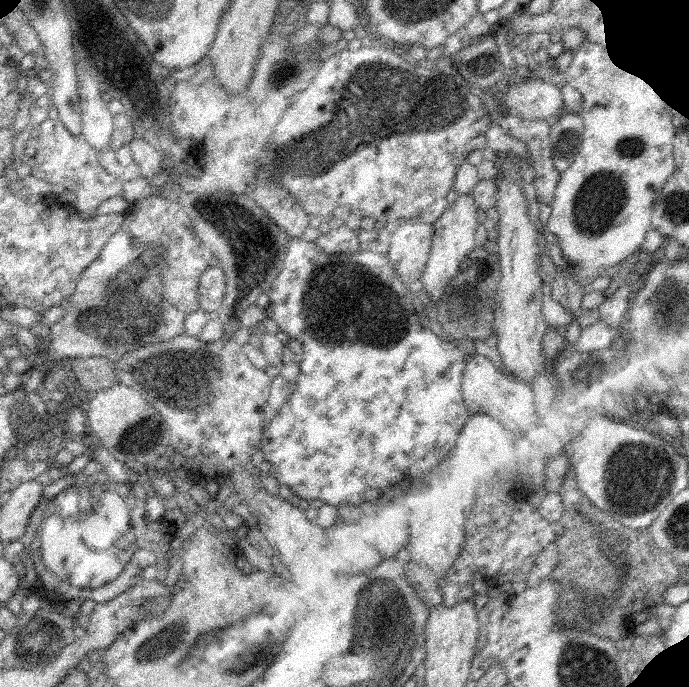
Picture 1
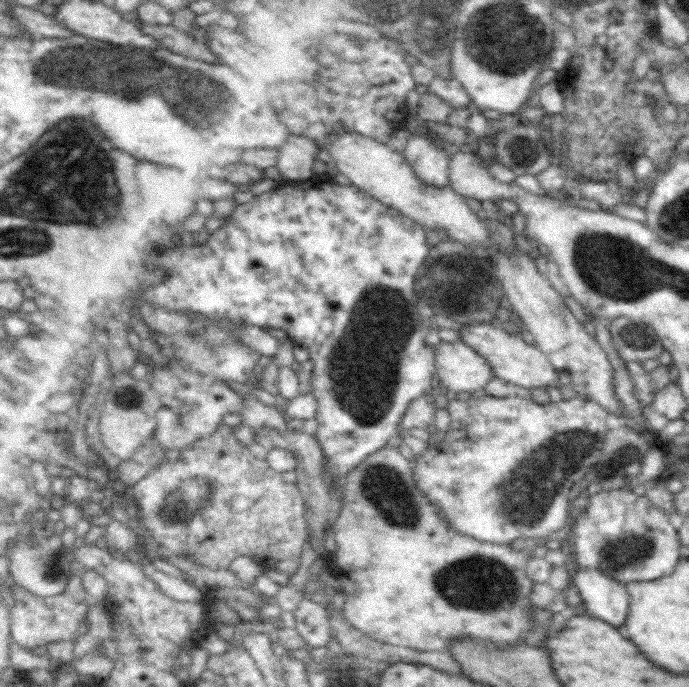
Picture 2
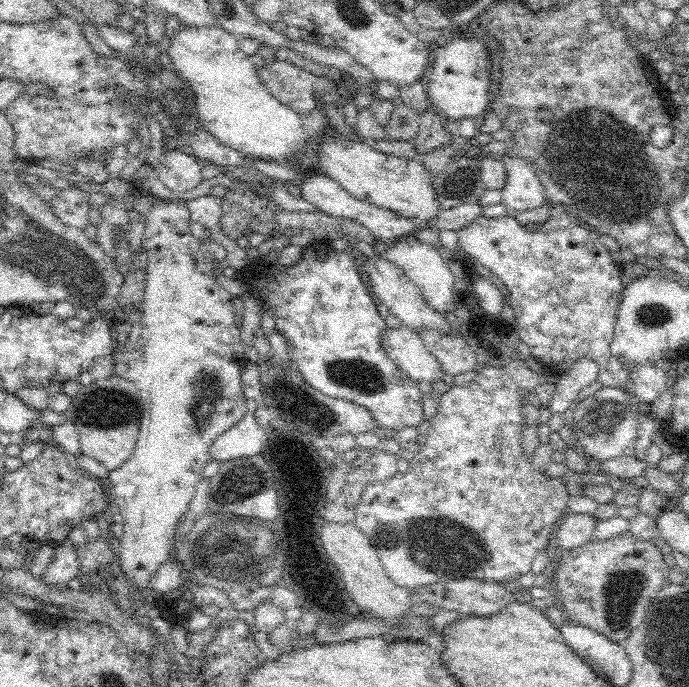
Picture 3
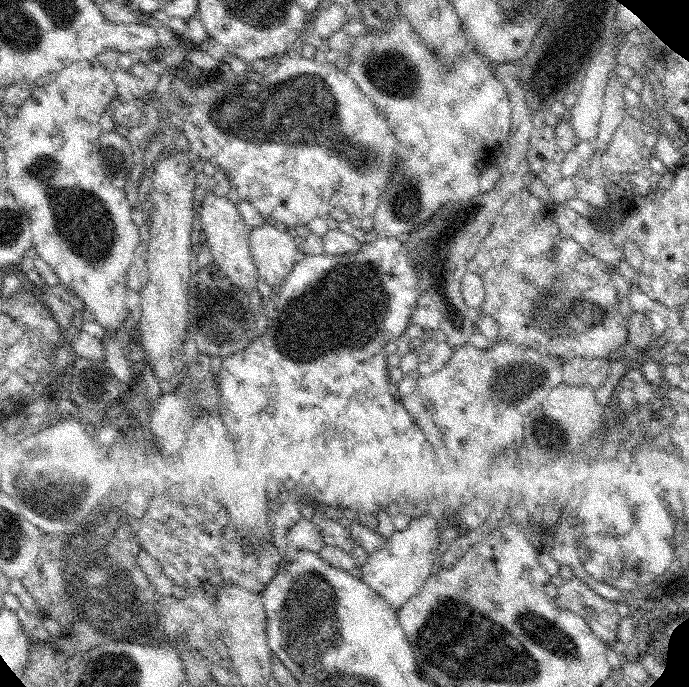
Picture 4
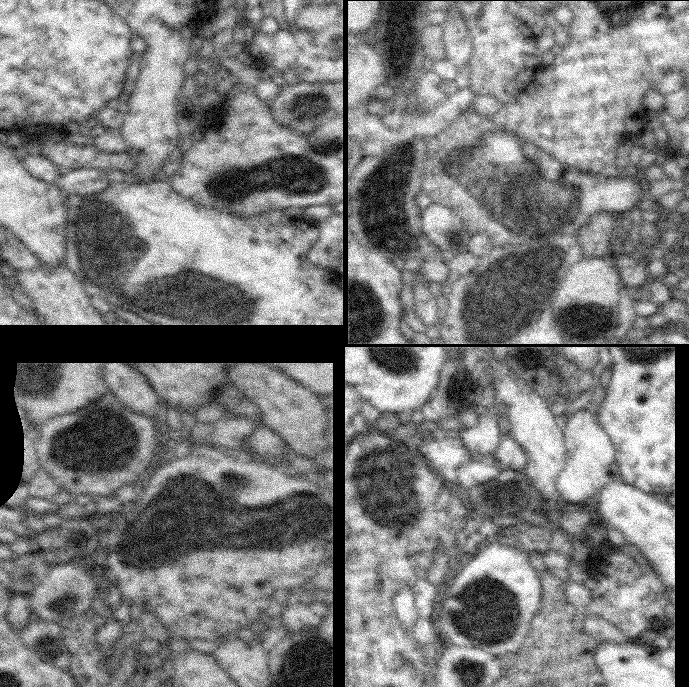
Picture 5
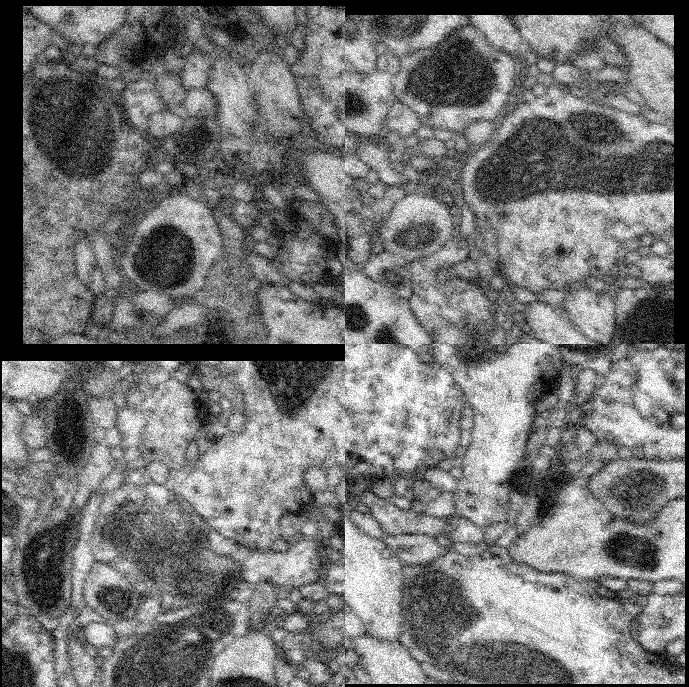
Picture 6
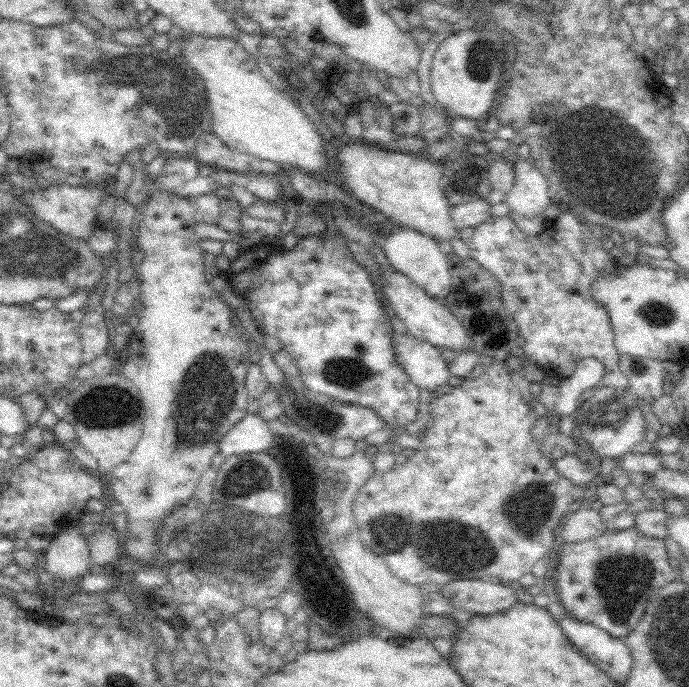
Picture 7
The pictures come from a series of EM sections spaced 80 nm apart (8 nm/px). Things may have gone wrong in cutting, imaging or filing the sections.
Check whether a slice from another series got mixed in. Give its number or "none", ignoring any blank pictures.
none

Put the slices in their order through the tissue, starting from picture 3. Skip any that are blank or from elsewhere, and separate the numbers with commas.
3, 7, 6, 5, 1, 4, 2

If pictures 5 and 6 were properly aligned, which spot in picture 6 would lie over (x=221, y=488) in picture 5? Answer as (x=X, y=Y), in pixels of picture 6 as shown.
(x=575, y=134)

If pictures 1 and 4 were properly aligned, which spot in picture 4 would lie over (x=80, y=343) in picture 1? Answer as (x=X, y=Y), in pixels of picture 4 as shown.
(x=609, y=339)

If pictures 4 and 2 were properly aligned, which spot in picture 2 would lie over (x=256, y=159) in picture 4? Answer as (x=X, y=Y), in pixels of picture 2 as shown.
(x=527, y=430)

